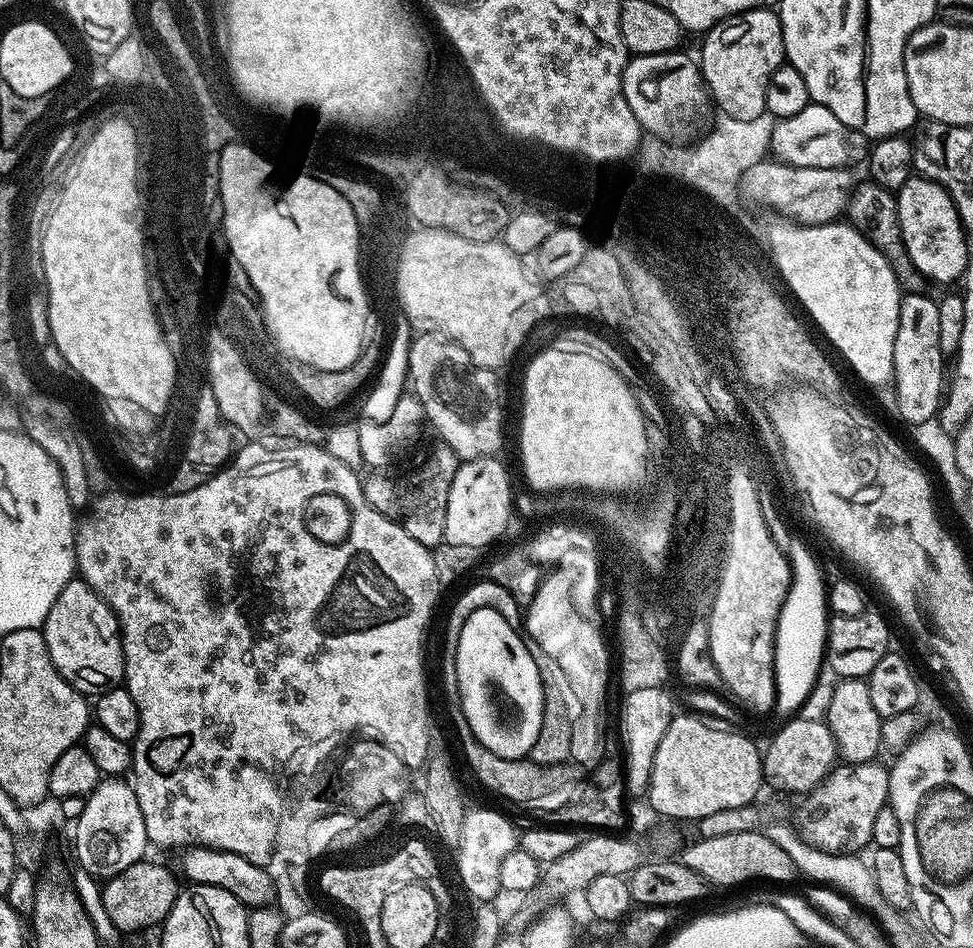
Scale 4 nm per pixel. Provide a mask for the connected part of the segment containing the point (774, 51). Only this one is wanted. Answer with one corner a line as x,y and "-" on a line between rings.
771,7
752,8
749,12
726,18
721,24
708,29
703,40
704,45
700,48
698,63
711,101
714,104
716,102
724,111
721,113
729,120
750,122
761,119
766,112
766,90
770,86
770,78
774,70
778,70
785,63
784,39
779,15

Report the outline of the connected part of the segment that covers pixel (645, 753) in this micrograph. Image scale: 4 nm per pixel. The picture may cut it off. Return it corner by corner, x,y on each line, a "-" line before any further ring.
660,686
631,690
627,693
628,697
625,698
624,705
620,708
620,736
624,739
622,771
629,797
643,797
647,793
658,742
662,742
662,734
666,734
674,715
672,700
663,690
664,688

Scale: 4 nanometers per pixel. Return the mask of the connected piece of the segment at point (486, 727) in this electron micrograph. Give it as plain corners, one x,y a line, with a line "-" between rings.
479,608
470,614
457,640
457,678
461,708
469,723
475,743
492,752
495,758
522,760
531,753
542,727
543,682
540,680
534,652
524,645
525,637
510,626
493,608

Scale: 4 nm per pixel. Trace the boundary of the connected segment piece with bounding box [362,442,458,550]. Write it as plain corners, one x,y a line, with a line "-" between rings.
436,442
428,452
428,457
417,468
404,472
395,480
392,476
383,476
383,471
376,470
373,476
364,476
362,480
363,503
378,510
386,518
393,520
414,542
434,549
445,543
446,502
450,498
450,482
458,467
456,451
449,444

